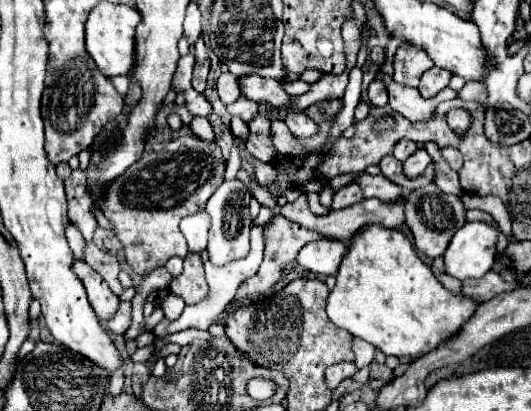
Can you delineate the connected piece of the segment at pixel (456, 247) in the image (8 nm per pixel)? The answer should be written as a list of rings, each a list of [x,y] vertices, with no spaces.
[[[480,221],[466,223],[456,231],[444,253],[446,275],[458,281],[486,275],[494,265],[496,239],[498,231],[494,227]]]

